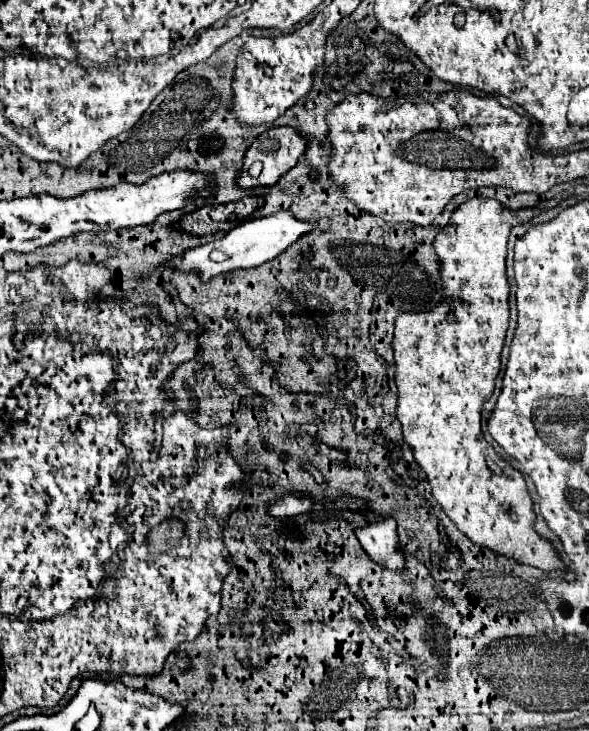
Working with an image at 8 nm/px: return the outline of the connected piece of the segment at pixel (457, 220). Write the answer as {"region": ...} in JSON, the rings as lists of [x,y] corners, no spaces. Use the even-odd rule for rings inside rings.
{"region":[[[471,198],[453,212],[451,222],[435,238],[445,300],[435,308],[401,312],[397,316],[393,338],[397,362],[395,382],[399,388],[397,418],[403,424],[403,438],[413,448],[417,464],[427,472],[435,500],[443,506],[455,526],[475,544],[485,546],[495,554],[549,572],[567,570],[567,566],[561,562],[553,544],[533,530],[535,512],[525,478],[485,442],[481,432],[481,408],[493,394],[509,328],[509,282],[505,272],[507,238],[511,228],[523,220],[523,210],[511,212],[497,200]]]}

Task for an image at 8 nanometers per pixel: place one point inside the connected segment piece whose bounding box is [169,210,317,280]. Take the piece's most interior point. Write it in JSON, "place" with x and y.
{"place":[262,239]}

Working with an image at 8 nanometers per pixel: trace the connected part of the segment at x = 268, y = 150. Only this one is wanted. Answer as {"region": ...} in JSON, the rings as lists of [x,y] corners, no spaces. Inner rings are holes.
{"region":[[[291,126],[269,128],[265,130],[249,148],[245,156],[245,166],[239,178],[241,188],[251,186],[271,186],[297,164],[299,156],[305,154],[307,138],[299,134],[299,130]],[[253,162],[263,162],[263,170],[257,178],[249,176],[249,168]]]}

